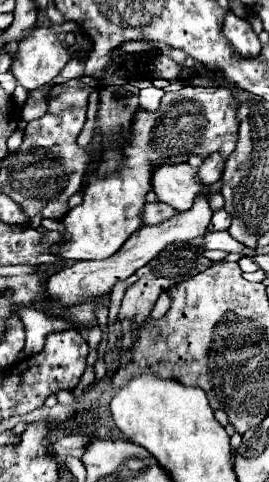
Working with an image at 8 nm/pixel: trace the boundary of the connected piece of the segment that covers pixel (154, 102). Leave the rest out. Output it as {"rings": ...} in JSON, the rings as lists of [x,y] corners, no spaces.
{"rings":[[[153,86],[141,90],[141,92],[139,92],[141,108],[143,108],[145,112],[157,112],[157,110],[159,110],[161,96],[163,96],[163,90],[157,90],[157,88],[153,88]]]}

